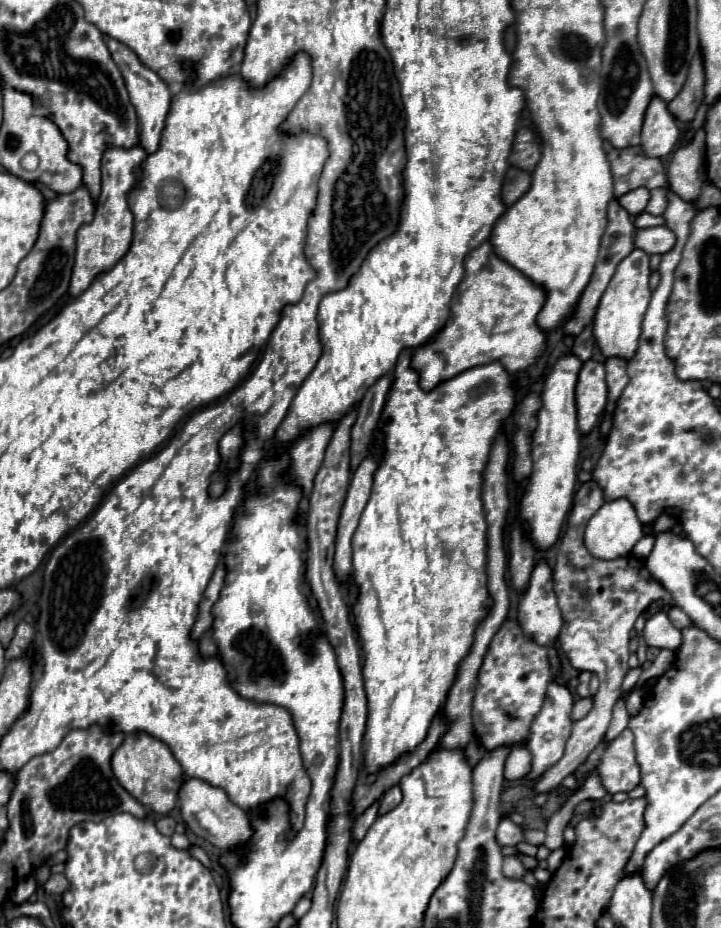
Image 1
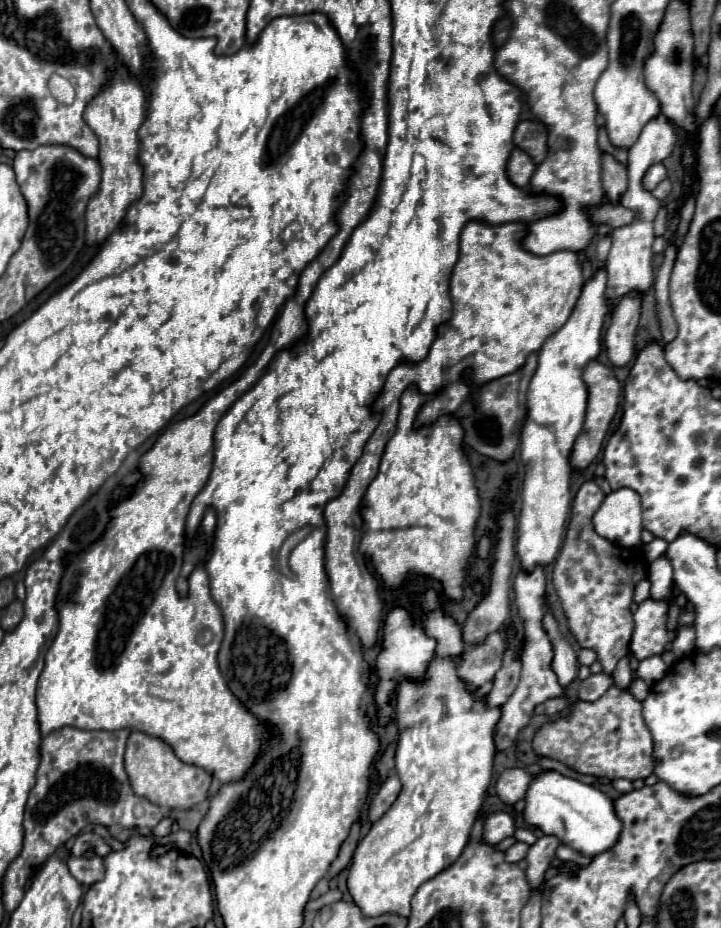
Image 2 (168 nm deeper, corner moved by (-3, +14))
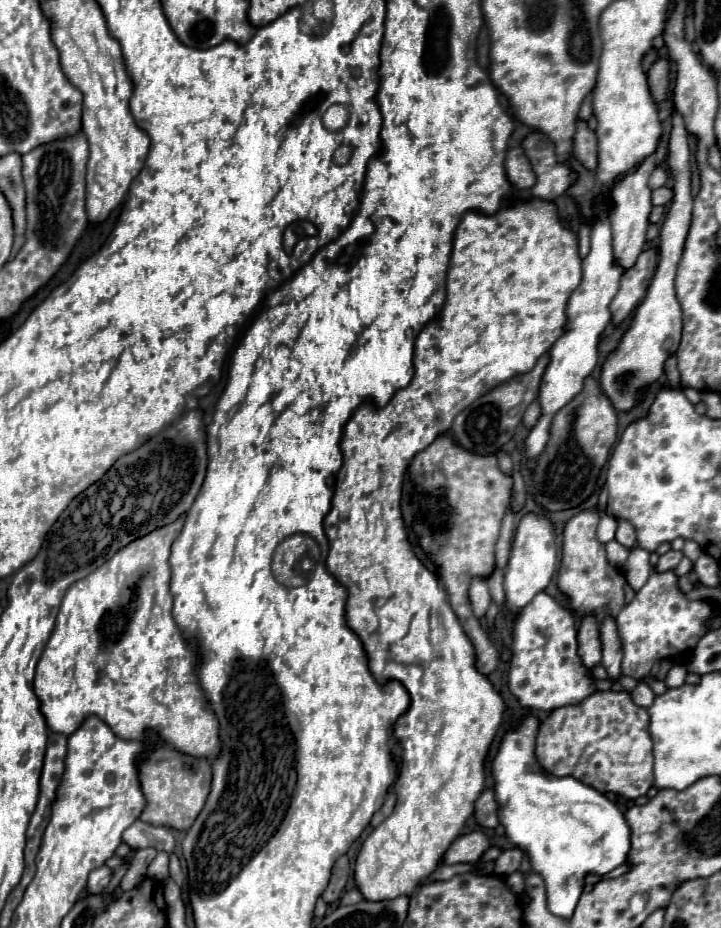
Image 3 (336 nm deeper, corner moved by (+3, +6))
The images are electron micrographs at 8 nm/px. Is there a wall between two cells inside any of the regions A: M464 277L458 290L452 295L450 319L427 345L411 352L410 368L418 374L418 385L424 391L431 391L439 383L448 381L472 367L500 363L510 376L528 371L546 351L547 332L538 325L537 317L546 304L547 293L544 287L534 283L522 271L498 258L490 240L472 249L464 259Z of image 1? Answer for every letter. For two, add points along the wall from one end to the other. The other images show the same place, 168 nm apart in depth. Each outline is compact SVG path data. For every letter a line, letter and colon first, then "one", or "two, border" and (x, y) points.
A: one

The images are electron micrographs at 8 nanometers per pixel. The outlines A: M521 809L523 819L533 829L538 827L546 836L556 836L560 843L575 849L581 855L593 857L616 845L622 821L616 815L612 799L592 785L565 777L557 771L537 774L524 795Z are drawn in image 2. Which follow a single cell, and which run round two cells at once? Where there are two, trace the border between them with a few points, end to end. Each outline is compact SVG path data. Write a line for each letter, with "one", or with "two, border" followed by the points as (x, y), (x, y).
A: one

